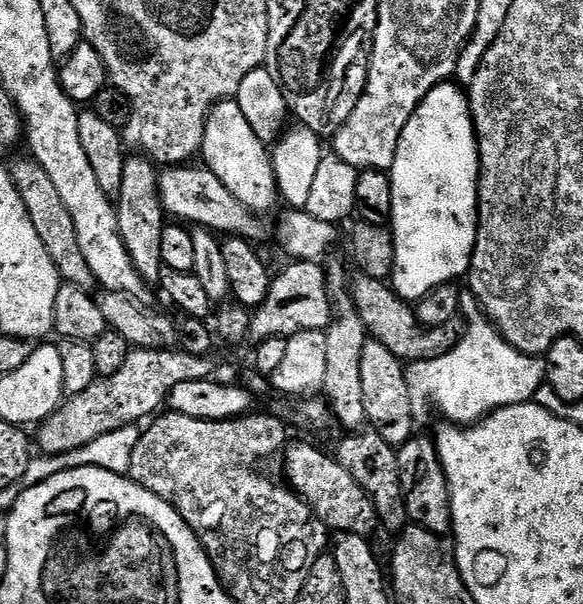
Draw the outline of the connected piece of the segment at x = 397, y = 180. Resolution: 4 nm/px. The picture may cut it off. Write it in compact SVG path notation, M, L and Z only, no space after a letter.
M451 80L442 82L437 84L437 88L428 92L425 100L421 100L421 104L413 112L413 116L409 116L409 124L405 124L405 128L401 132L401 140L397 144L397 156L393 160L389 173L393 188L393 212L389 229L395 241L395 269L391 273L389 285L399 297L414 304L421 296L425 296L425 292L433 292L433 288L437 288L441 284L462 279L471 269L471 257L475 251L475 241L479 231L479 142L475 138L471 104L462 85Z

